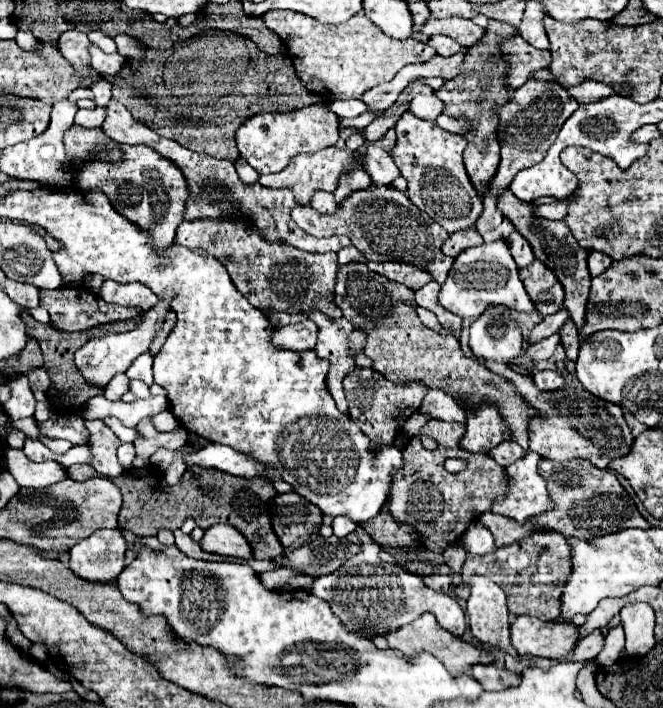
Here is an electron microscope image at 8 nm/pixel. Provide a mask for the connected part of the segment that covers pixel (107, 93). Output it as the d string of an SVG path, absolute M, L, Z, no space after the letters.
M101 78L101 80L97 80L93 86L91 86L91 90L93 90L93 94L95 94L95 104L97 106L107 106L107 102L111 100L111 88L113 88L113 84L109 82L109 80L105 80L105 78Z

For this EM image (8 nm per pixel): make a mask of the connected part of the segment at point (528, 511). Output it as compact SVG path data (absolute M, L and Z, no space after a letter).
M527 452L525 458L517 460L515 464L511 464L511 466L505 468L507 480L509 480L509 482L507 482L507 492L505 492L503 496L497 496L497 498L493 500L491 512L501 514L501 516L507 516L507 518L511 518L511 520L515 520L517 524L523 526L523 524L531 522L535 516L539 516L539 514L547 512L547 510L555 508L551 496L549 496L549 492L547 492L547 482L545 482L545 480L539 476L539 472L537 472L539 460L541 460L539 454Z

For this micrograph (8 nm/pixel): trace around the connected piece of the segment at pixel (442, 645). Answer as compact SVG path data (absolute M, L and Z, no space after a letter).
M423 614L415 622L399 628L395 632L389 632L385 638L387 638L387 642L389 642L391 648L395 648L395 650L399 650L399 652L403 652L405 656L411 656L411 658L415 654L419 654L419 652L433 654L435 658L439 658L445 664L445 668L449 670L451 676L461 676L465 672L469 672L471 666L475 666L475 664L493 664L495 662L495 656L491 652L479 650L473 644L469 644L469 642L465 642L461 638L455 638L453 634L449 634L447 630L443 630L439 626L439 622L435 620L435 616L431 616L431 614Z

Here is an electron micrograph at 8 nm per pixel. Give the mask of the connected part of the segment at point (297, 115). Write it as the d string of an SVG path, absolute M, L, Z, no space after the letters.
M313 104L293 112L257 112L247 118L235 132L235 142L243 160L247 160L259 174L281 172L297 154L311 154L335 146L339 140L339 118L325 108Z

